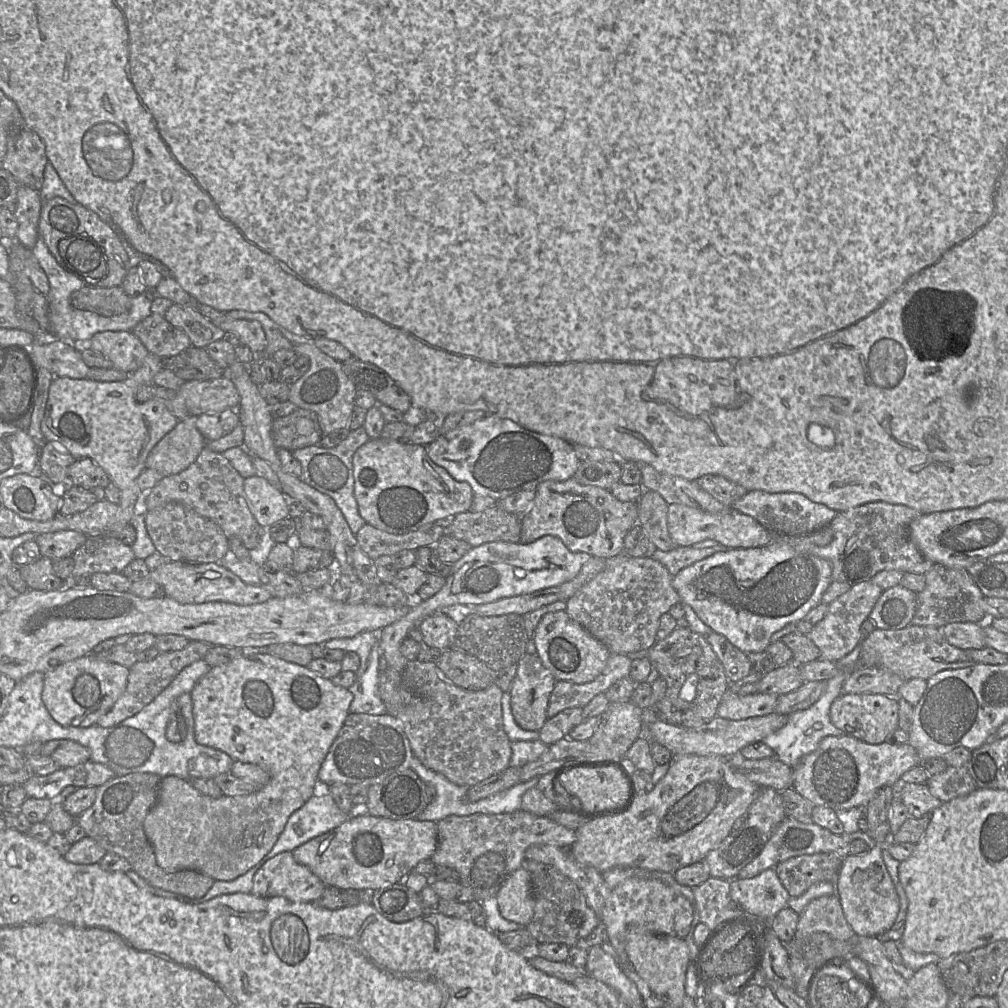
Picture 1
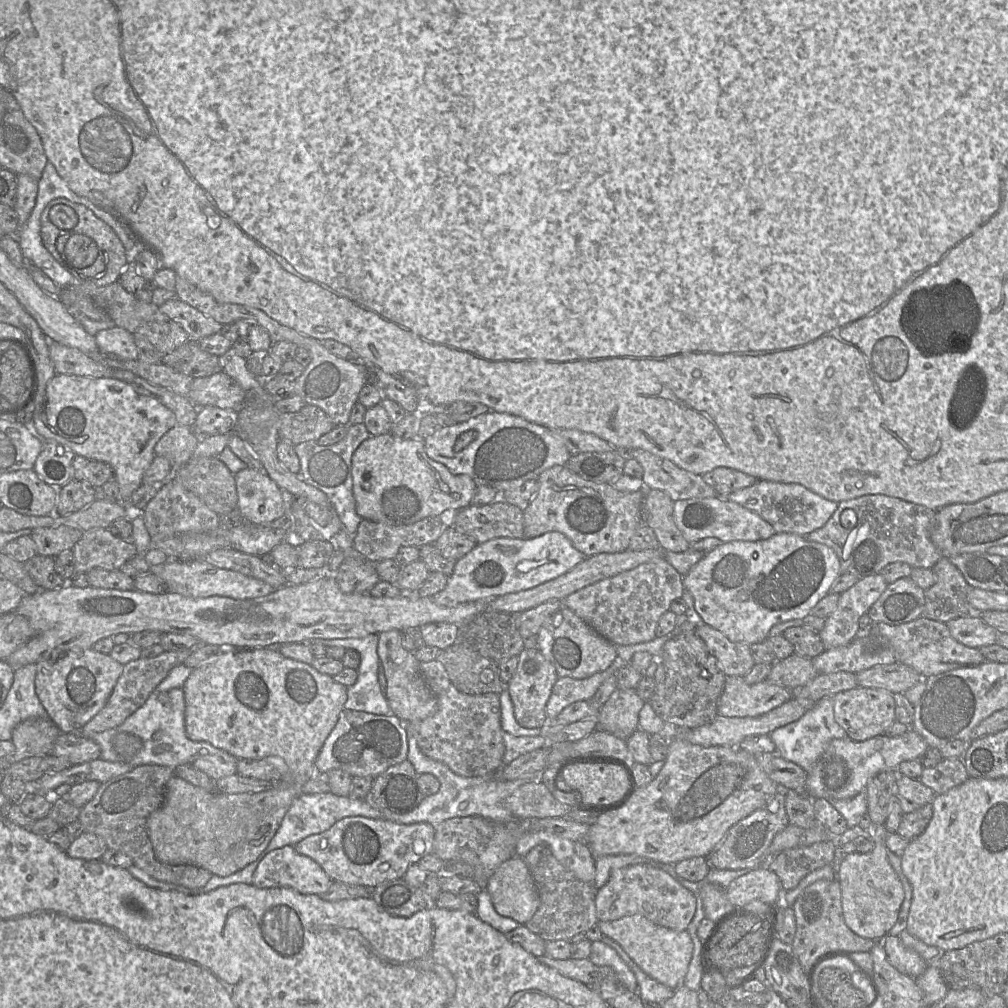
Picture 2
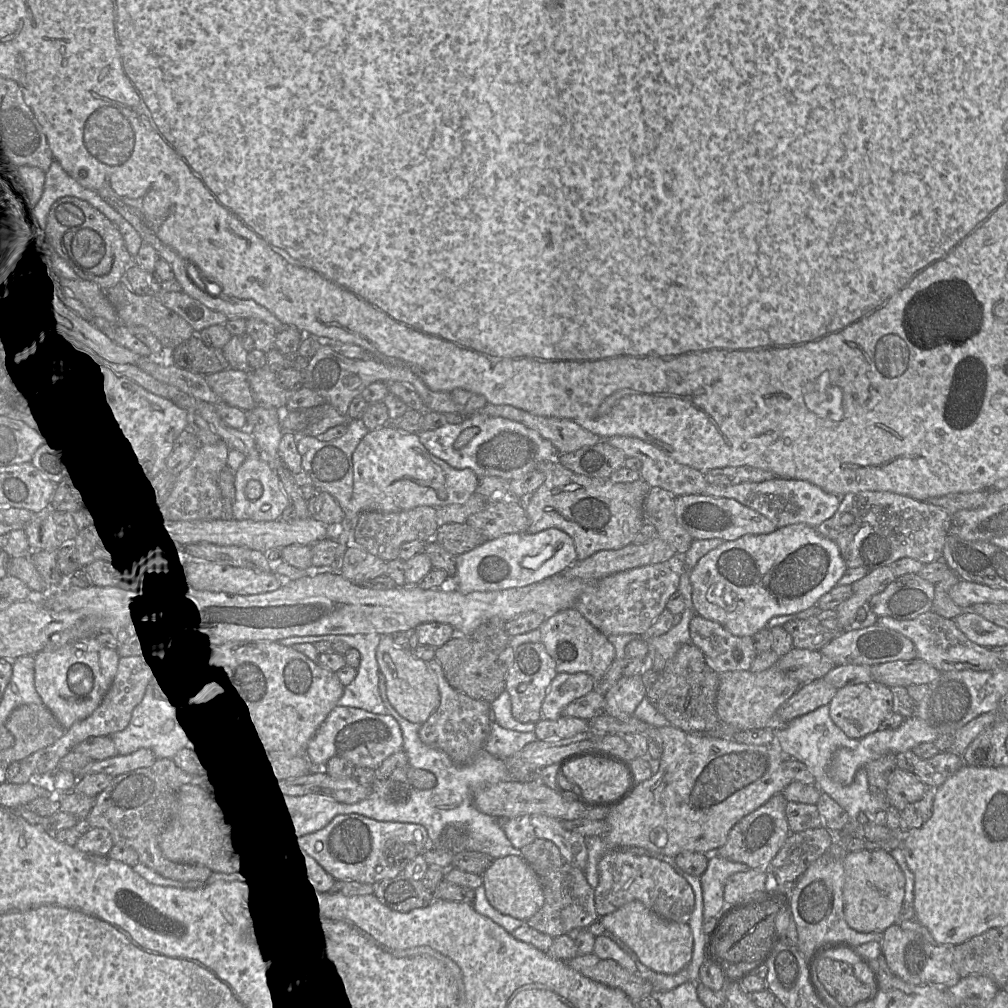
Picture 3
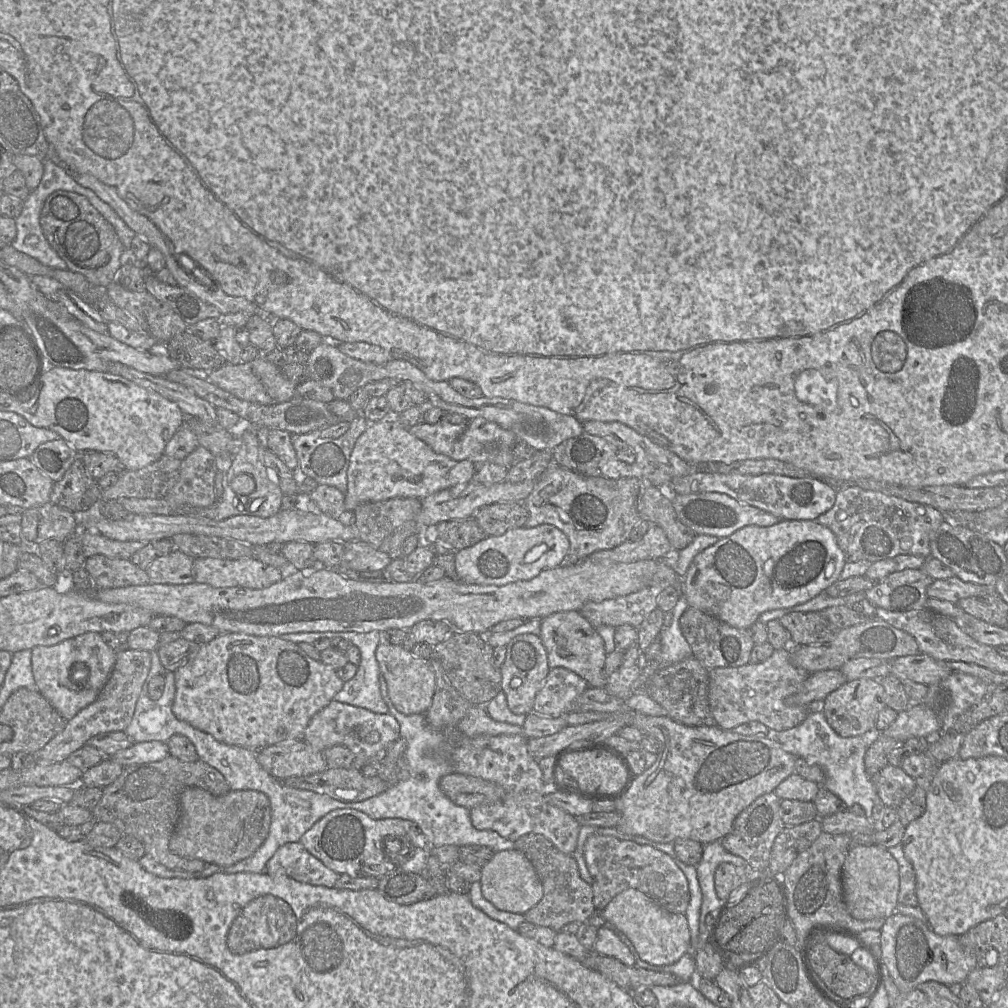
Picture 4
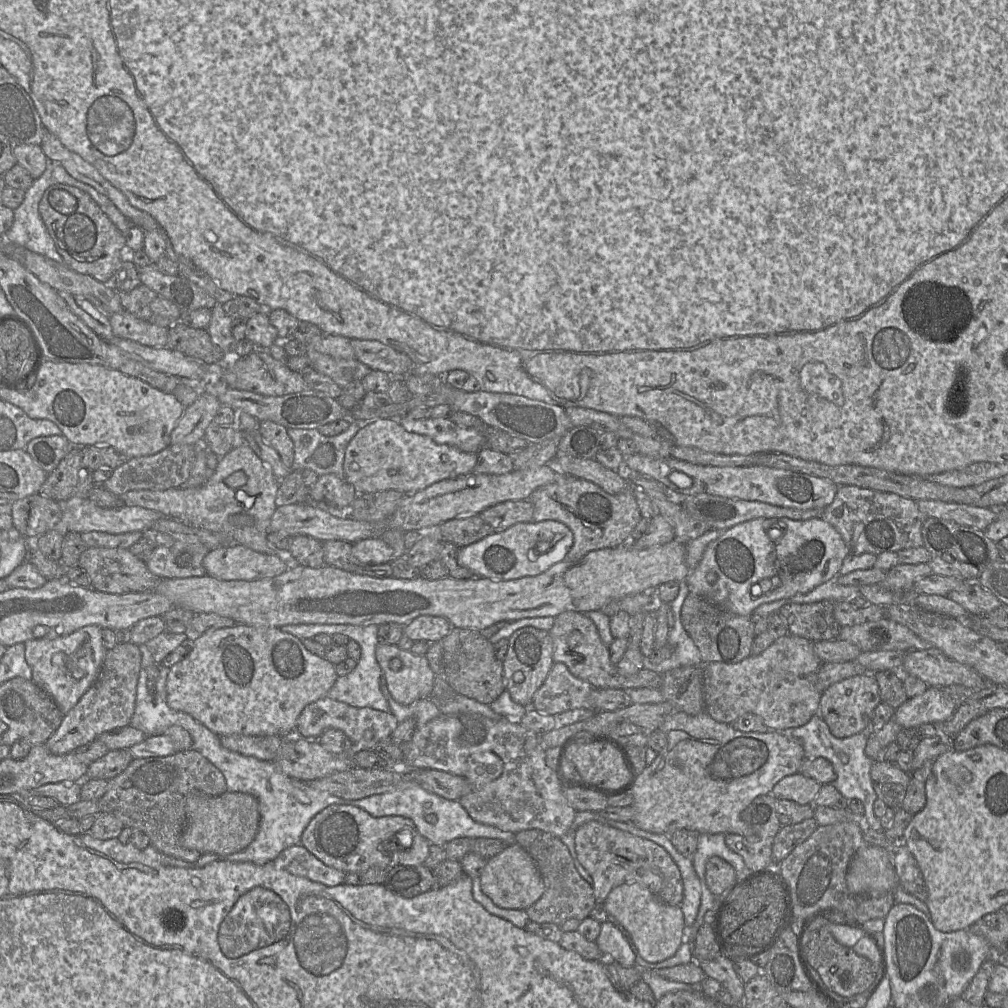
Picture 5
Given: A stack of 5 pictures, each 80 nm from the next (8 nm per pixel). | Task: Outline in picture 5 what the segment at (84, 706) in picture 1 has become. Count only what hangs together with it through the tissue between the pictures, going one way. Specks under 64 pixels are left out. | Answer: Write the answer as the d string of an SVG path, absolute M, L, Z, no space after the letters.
M89 625L63 637L32 639L24 642L25 659L32 670L32 681L46 692L65 715L70 711L95 682L104 661L106 649L102 642L102 628Z

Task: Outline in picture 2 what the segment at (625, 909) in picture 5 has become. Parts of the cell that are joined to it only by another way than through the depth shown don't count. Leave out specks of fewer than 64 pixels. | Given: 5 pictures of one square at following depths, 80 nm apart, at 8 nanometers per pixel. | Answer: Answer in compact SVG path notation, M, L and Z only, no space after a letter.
M639 914L625 916L615 921L599 921L598 925L603 935L616 941L648 976L674 991L683 985L694 947L687 930L674 931L660 927Z

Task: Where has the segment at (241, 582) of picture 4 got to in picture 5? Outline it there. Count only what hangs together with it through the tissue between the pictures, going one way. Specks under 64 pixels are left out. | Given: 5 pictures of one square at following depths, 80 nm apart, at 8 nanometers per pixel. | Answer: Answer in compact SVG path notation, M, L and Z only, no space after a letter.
M241 544L209 551L202 564L207 576L220 581L257 581L288 570L278 555L262 554Z

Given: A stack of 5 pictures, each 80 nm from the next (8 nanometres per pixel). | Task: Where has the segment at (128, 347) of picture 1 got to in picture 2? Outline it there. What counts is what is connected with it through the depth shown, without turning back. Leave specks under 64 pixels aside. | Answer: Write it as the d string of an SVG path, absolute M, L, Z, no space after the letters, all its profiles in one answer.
M115 326L99 331L94 337L99 351L114 354L123 359L138 359L134 336L126 329Z

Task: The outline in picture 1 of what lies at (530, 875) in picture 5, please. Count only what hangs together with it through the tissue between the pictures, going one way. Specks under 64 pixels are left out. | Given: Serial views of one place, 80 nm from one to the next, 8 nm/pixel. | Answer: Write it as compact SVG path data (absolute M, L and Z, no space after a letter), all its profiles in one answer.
M522 866L514 871L496 894L501 916L525 927L534 915L535 900L529 872Z

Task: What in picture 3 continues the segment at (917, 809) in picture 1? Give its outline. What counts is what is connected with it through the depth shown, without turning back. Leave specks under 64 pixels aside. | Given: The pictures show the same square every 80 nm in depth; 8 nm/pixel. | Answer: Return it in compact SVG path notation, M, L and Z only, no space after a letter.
M896 768L888 780L887 805L902 811L907 805L922 799L925 789L926 784L912 772Z

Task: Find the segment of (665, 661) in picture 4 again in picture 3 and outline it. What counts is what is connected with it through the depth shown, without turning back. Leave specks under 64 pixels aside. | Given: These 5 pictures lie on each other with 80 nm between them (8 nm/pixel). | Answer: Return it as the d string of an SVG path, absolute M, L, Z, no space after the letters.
M693 608L684 610L682 615L674 615L674 626L664 635L645 638L649 646L653 647L665 661L669 661L674 657L677 651L690 642L690 621L695 615Z

